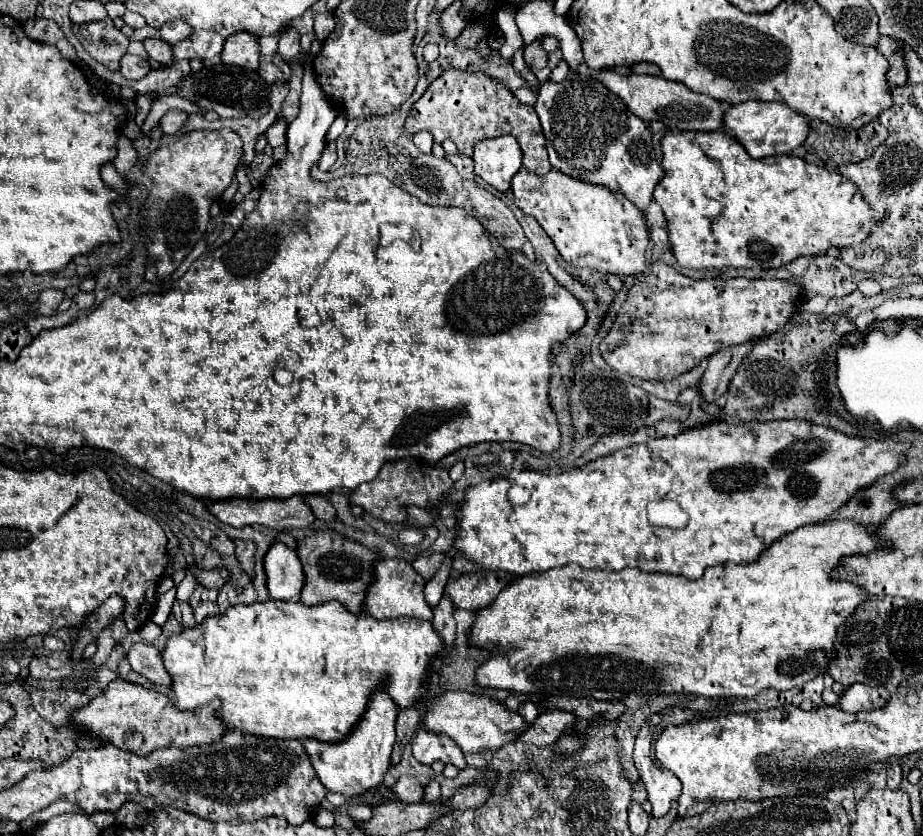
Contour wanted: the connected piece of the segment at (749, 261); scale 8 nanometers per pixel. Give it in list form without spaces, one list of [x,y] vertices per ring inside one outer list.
[[[681,131],[681,133],[665,133],[663,141],[661,141],[661,149],[663,149],[663,169],[665,175],[661,179],[661,183],[655,187],[655,201],[661,205],[665,217],[667,217],[667,225],[669,225],[669,243],[673,245],[673,253],[679,261],[679,265],[687,267],[687,269],[721,269],[721,265],[753,265],[747,269],[771,269],[769,265],[785,265],[795,261],[797,257],[815,257],[819,253],[825,253],[829,247],[851,247],[851,245],[859,245],[861,241],[865,241],[871,235],[871,227],[873,227],[873,217],[871,217],[871,207],[865,203],[861,191],[857,189],[857,185],[853,181],[849,181],[847,177],[843,177],[837,171],[829,171],[825,167],[817,167],[813,163],[807,163],[801,157],[793,157],[793,155],[773,155],[773,157],[765,157],[765,159],[751,159],[747,155],[747,151],[743,149],[743,145],[727,135],[727,133],[695,133],[695,131]]]

